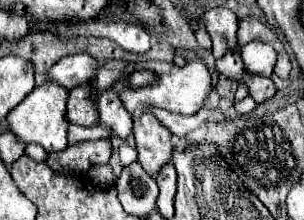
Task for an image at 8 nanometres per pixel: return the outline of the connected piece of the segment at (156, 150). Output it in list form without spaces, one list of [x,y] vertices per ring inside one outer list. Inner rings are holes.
[[[149,112],[139,114],[133,122],[137,162],[155,176],[163,164],[171,160],[171,132]]]

